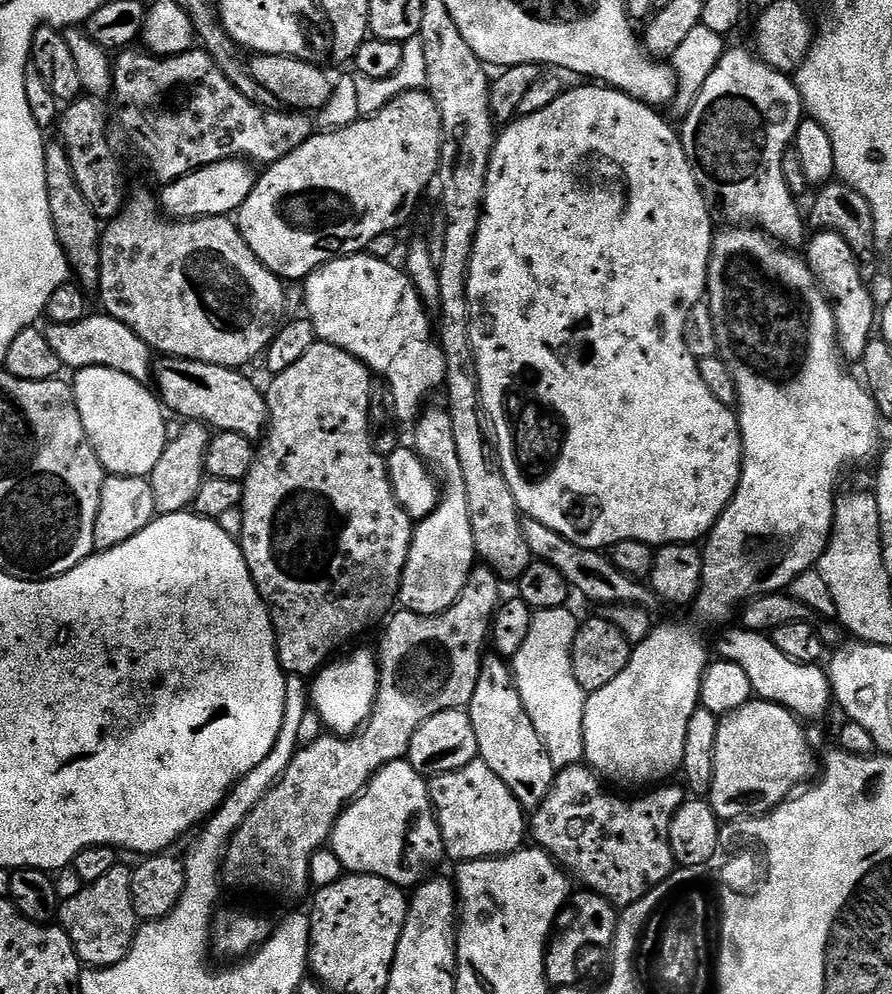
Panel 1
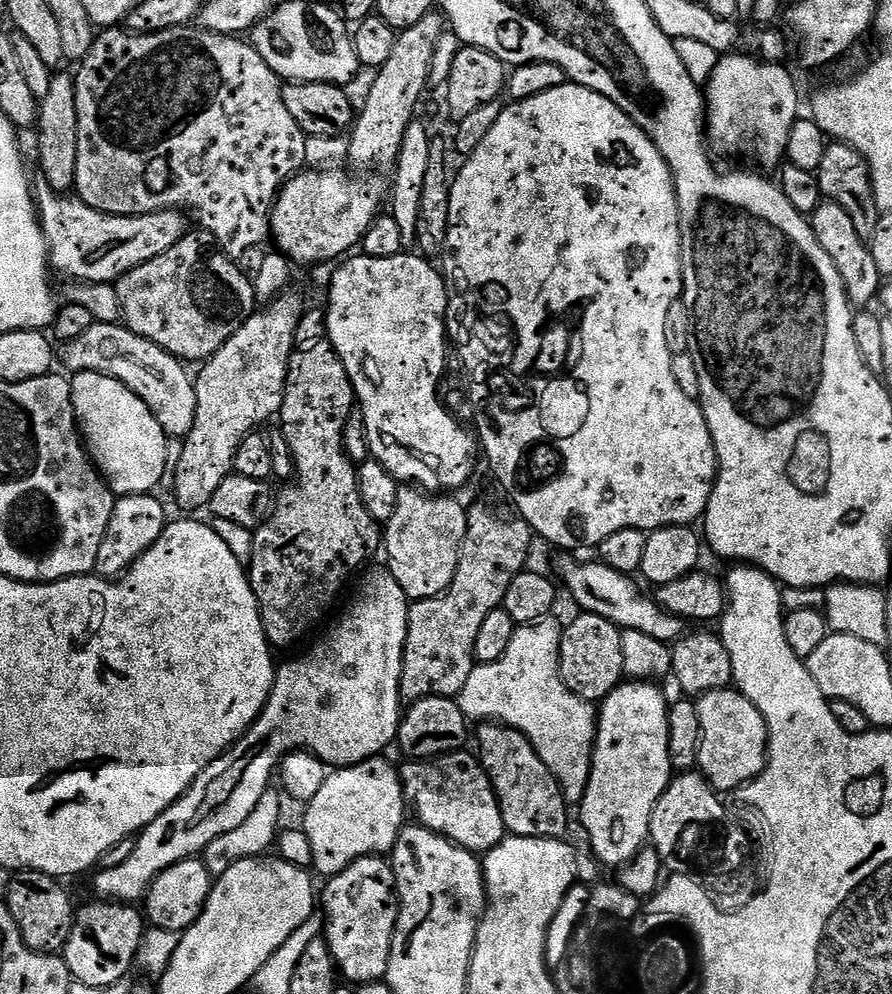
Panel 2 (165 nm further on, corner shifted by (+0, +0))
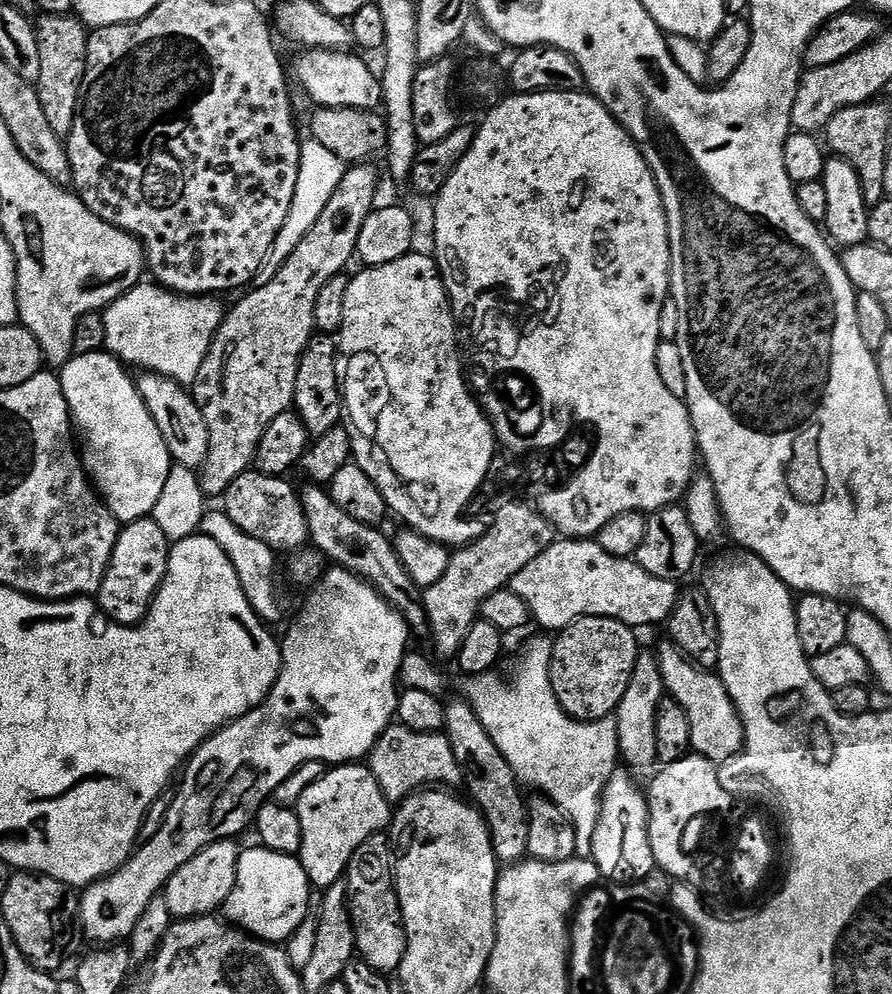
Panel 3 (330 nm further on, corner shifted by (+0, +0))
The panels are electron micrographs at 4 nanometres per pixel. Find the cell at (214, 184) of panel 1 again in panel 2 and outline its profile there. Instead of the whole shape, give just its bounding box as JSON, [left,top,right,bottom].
[34,182,189,285]

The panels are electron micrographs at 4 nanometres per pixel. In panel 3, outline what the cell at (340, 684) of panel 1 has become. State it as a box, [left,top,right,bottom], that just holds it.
[78,566,410,946]

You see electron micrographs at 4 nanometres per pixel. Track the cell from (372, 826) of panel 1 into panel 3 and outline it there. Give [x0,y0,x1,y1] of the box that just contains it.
[294,762,394,890]

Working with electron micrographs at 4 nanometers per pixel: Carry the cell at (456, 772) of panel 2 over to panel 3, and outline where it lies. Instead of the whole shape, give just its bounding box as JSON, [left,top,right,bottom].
[370,722,462,806]

